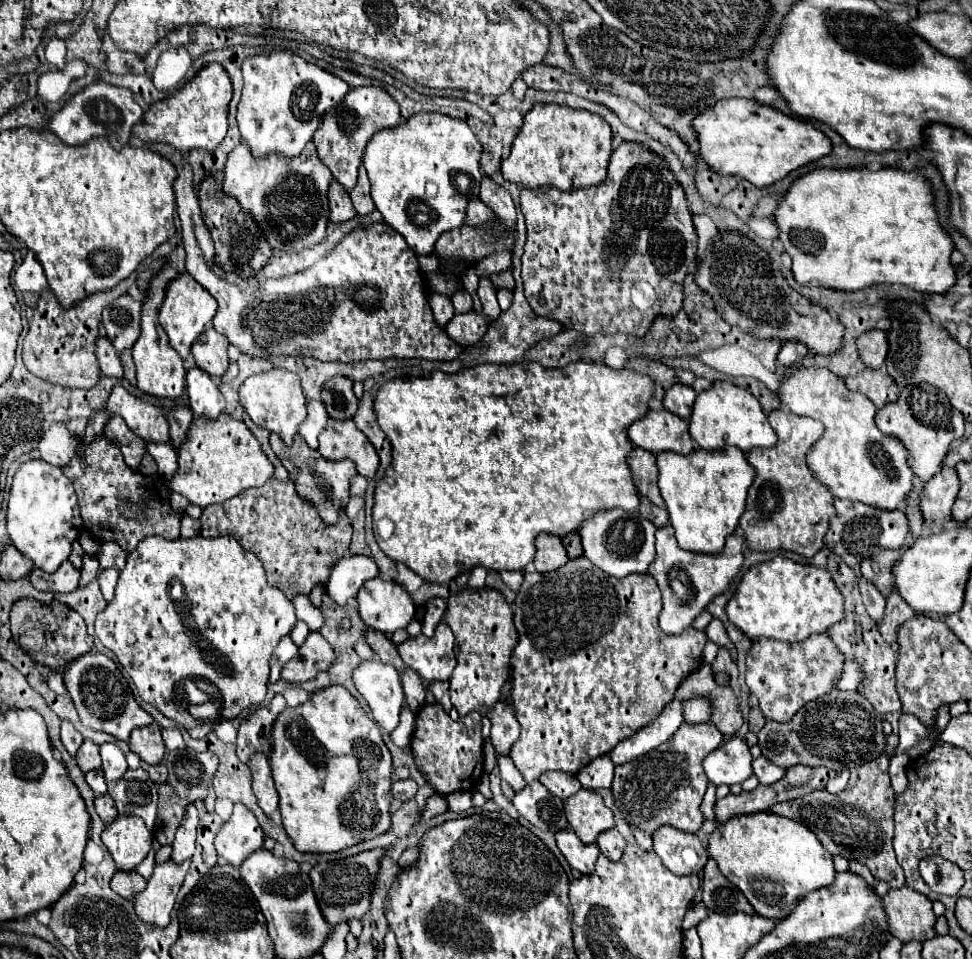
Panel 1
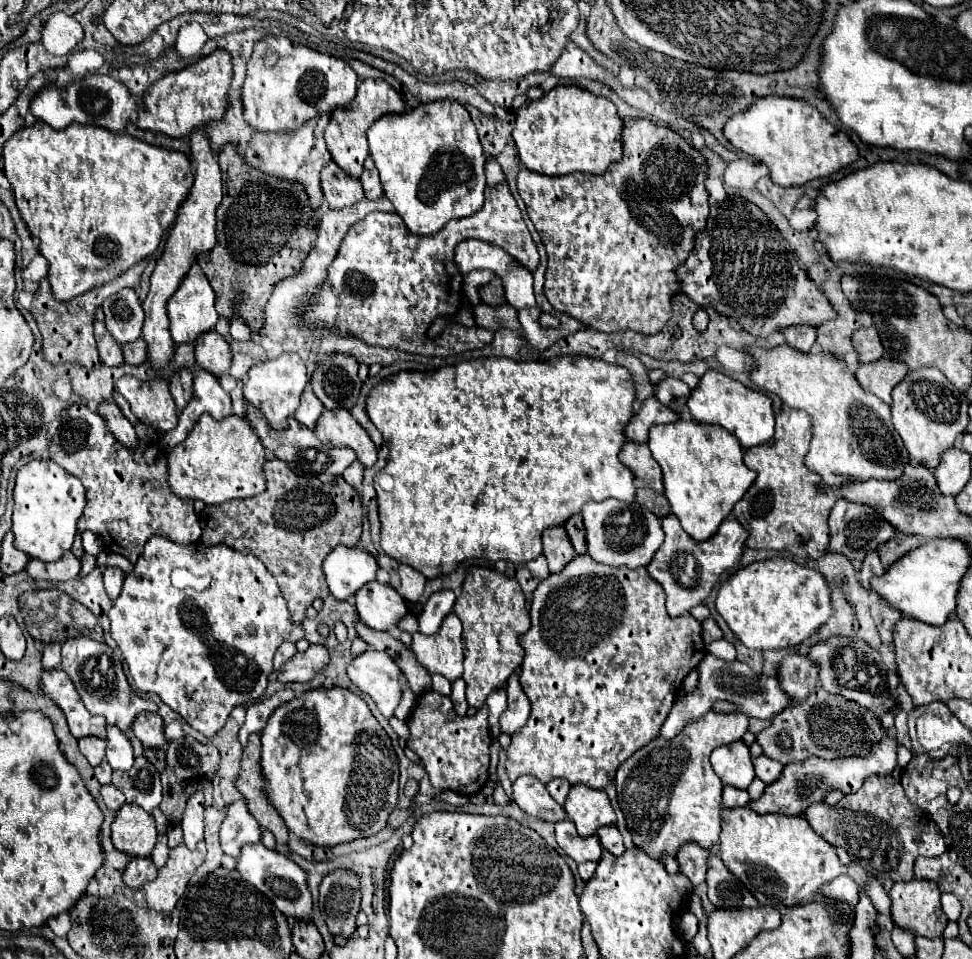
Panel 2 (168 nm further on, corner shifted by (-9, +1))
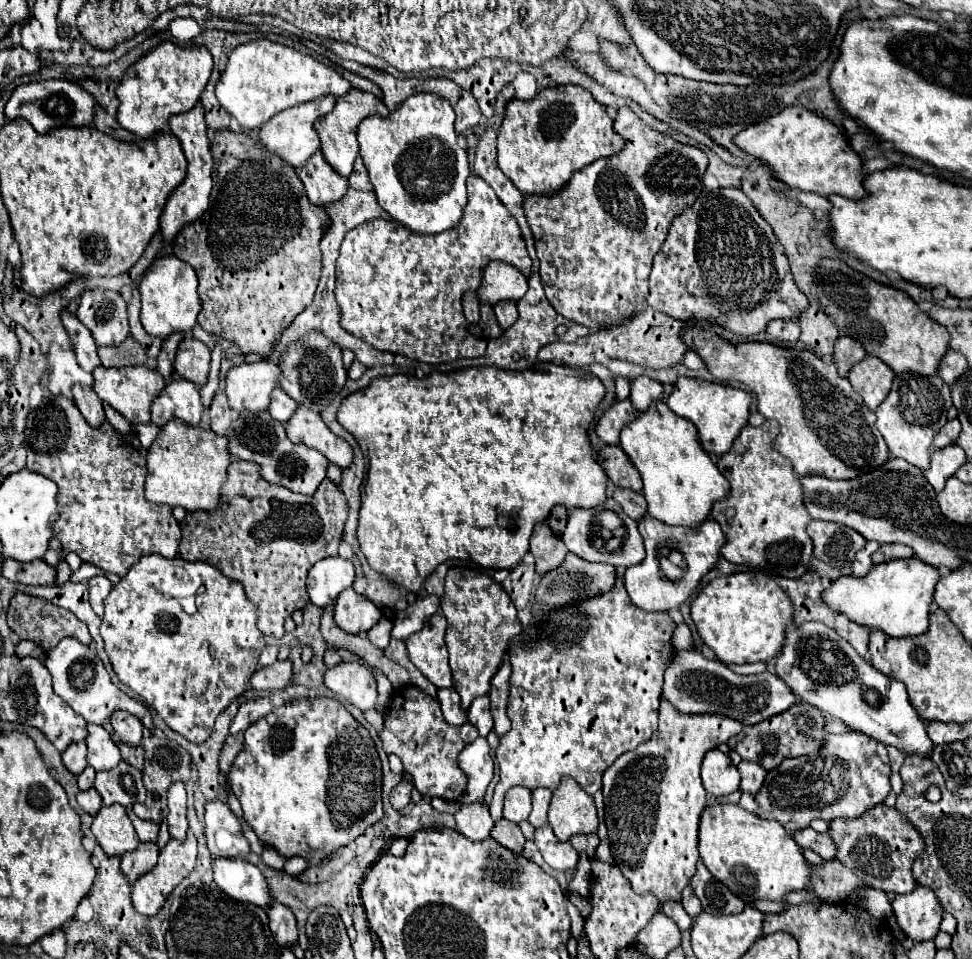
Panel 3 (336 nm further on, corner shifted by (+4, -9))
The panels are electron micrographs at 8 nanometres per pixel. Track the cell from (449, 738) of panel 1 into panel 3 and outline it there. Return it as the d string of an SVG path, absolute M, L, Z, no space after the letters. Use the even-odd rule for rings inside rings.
M406 684L400 688L394 688L390 704L384 712L384 726L380 730L380 740L386 754L396 754L404 770L414 778L414 788L428 798L442 798L456 802L458 796L462 796L462 788L466 786L466 776L458 768L458 752L470 740L478 736L478 730L472 724L464 726L450 726L446 724L440 704L434 696L428 696L414 684Z

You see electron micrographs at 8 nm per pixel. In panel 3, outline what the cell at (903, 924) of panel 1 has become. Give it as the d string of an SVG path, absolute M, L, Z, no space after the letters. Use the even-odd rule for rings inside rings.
M916 886L908 894L898 894L892 902L892 908L908 938L914 942L936 938L944 908L930 888Z

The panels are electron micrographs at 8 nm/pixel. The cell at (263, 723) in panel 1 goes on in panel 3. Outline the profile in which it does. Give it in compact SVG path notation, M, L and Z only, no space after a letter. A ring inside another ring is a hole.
M258 698L258 700L248 700L244 704L240 704L238 714L234 716L234 722L230 726L232 734L238 734L240 730L246 730L252 722L256 722L260 716L266 716L268 712L272 712L272 704L268 698Z

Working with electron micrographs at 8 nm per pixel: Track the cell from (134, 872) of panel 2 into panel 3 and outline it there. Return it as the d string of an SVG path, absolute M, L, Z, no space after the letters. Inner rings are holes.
M140 842L134 852L126 852L122 856L122 872L130 882L134 882L140 874L154 868L158 858L156 842Z

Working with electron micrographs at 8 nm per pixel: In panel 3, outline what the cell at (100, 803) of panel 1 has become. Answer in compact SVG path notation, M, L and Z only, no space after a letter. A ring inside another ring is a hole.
M90 788L90 790L86 790L86 792L78 792L76 800L78 800L80 808L82 808L84 812L88 812L90 816L94 816L94 814L102 808L102 798L98 796L98 790L96 790L96 788Z

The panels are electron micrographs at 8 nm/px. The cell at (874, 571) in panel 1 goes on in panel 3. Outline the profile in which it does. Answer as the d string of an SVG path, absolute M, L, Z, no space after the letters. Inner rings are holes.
M882 544L878 548L878 552L872 554L872 560L874 564L882 564L882 562L890 562L890 560L896 560L896 558L912 558L914 556L914 550L906 544Z

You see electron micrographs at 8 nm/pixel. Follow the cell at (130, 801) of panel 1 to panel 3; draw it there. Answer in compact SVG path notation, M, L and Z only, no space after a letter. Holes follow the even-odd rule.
M120 760L120 764L112 770L96 772L94 788L100 792L106 806L122 804L130 808L132 804L142 802L146 798L142 772L124 760Z

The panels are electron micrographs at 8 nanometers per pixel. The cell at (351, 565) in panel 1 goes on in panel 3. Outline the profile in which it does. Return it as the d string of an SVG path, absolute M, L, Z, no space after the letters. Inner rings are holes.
M340 556L324 558L318 564L314 564L306 578L306 588L310 602L326 608L332 606L336 596L350 588L354 582L354 564L350 560L344 560Z

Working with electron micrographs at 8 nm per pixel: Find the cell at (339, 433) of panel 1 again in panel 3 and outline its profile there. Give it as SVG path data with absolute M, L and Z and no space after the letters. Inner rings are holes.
M298 406L294 416L286 422L286 434L294 444L306 444L308 448L324 454L332 464L346 468L352 464L352 448L334 436L324 424L318 412Z

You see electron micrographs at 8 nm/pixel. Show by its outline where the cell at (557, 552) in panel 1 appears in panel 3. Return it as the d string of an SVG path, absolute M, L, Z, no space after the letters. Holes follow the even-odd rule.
M536 524L530 538L530 552L536 560L536 572L542 576L550 568L562 564L568 554L562 538L558 538L546 524Z

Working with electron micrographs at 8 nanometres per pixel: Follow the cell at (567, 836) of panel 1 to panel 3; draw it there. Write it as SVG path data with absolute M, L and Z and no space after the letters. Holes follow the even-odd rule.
M546 824L542 828L536 830L536 838L534 838L540 854L544 856L544 860L554 868L554 870L574 870L578 864L578 852L568 844L568 842L560 842L552 828Z

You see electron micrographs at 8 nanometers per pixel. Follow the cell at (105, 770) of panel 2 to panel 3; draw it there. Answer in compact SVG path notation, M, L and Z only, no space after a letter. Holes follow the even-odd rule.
M86 766L80 774L78 774L78 788L80 790L88 790L88 788L92 788L92 784L94 784L94 768L92 766Z

